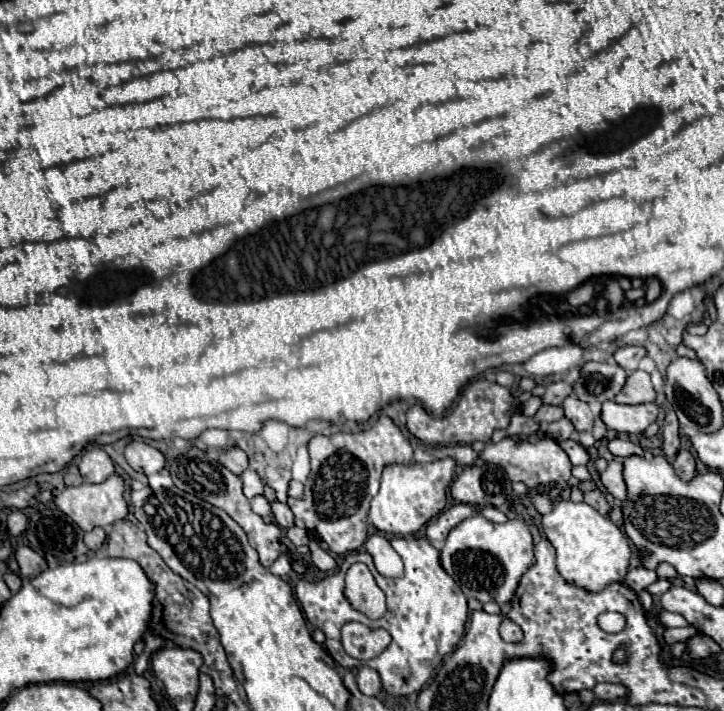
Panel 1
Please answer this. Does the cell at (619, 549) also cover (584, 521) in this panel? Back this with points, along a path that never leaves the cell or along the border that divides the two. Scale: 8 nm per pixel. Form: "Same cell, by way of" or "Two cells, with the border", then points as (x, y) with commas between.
Same cell, by way of (610, 558), (588, 541)

